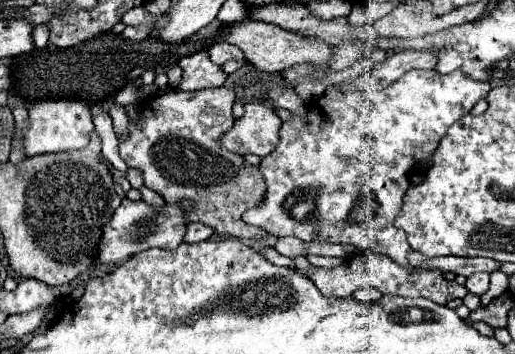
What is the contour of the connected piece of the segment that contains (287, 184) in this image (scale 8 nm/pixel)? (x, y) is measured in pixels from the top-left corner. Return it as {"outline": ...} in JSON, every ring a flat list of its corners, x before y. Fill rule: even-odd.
{"outline":[[412,69,412,71,408,71,406,75,402,75,396,83,388,85,386,89,382,89,382,91,378,91,378,93,372,93,372,91,352,91,352,89,350,89,350,91,340,91,340,89,336,89,336,87,326,89,326,93,324,93,314,105,310,105,310,111,308,111,306,117,296,117,296,115,294,115,290,121,282,123,278,147,274,149,274,153,270,153,268,157,264,157,262,163,260,163,260,173,264,175,266,187,268,187,266,197,264,197,264,203,258,205,258,207,254,207,254,209,250,209,250,211,246,211,246,213,244,213,244,221,250,223,250,225,256,225,256,227,260,227,260,229,266,229,266,231,268,231,270,235,274,235,274,237,288,237,288,235,292,235,292,237,298,237,298,239,302,239,302,241,330,241,330,243,354,245,354,247,358,247,358,249,362,249,362,251,378,251,378,253,384,253,384,255,388,255,390,259,394,259,398,265,410,267,410,263,408,263,408,259,406,259,406,255,410,253,410,245,408,245,408,241,406,241,406,233,404,233,402,229,396,229,396,227,394,227,394,217,396,217,396,213,398,213,398,209,400,209,400,205,402,205,402,197,404,197,404,193,406,193,406,189,408,189,408,185,410,185,410,183,408,183,408,173,412,171,412,167,414,167,416,163,428,161,428,159,432,157,434,149,438,147,440,139,446,135,448,127,450,127,452,123,456,123,456,119,460,119,462,115,470,113,470,109,476,105,476,101,484,99,488,91,490,91,490,85,488,85,488,83,474,81,474,79,466,77,462,71,454,71,454,73,450,73,450,75,436,75,434,69,430,69,430,71],[296,209,300,209,302,221,296,219,296,217,292,215,292,211,296,211]]}

